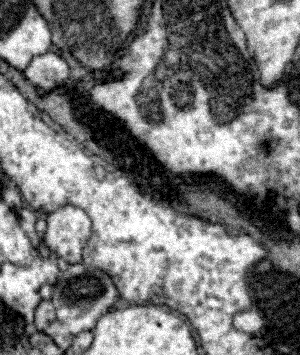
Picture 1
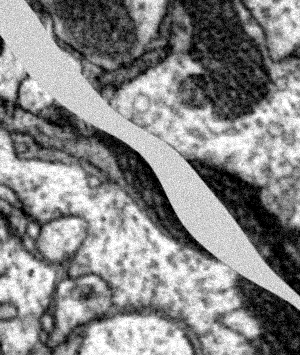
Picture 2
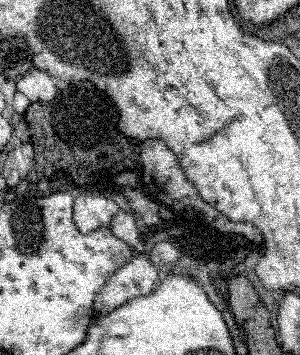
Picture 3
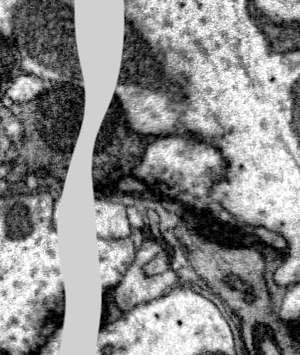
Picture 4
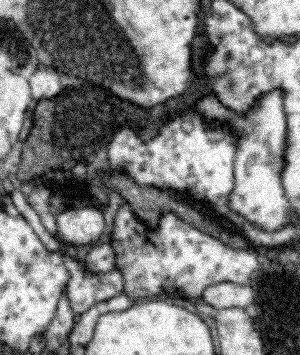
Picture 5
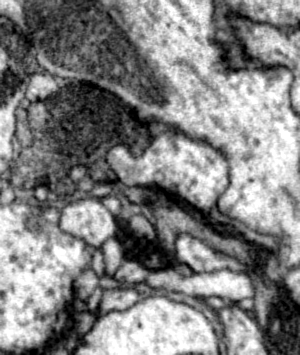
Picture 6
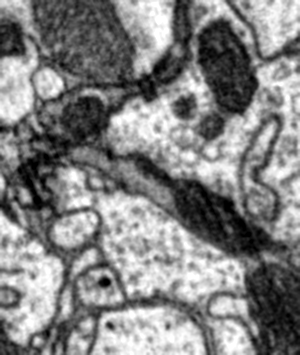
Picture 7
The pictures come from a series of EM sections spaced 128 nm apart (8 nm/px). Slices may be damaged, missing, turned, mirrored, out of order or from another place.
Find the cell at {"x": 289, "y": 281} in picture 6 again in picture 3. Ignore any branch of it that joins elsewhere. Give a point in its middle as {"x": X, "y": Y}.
{"x": 296, "y": 317}

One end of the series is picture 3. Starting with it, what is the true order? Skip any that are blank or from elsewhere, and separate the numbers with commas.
3, 4, 6, 5, 7, 2, 1

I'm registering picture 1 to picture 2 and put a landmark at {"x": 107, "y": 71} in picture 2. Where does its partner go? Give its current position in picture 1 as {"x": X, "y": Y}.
{"x": 98, "y": 80}

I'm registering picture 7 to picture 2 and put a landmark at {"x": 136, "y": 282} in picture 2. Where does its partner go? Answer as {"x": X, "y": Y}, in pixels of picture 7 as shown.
{"x": 145, "y": 274}

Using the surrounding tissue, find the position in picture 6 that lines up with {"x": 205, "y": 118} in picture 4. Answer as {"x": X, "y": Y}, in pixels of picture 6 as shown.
{"x": 187, "y": 121}

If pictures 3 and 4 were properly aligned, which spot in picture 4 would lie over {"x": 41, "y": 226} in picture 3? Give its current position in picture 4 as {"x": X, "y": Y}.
{"x": 30, "y": 221}

